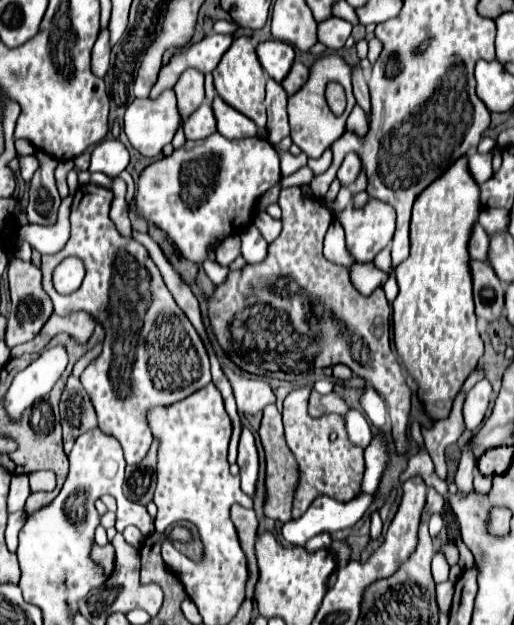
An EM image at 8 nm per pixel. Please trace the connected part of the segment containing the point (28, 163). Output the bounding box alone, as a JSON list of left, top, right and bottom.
[16,155,38,181]

